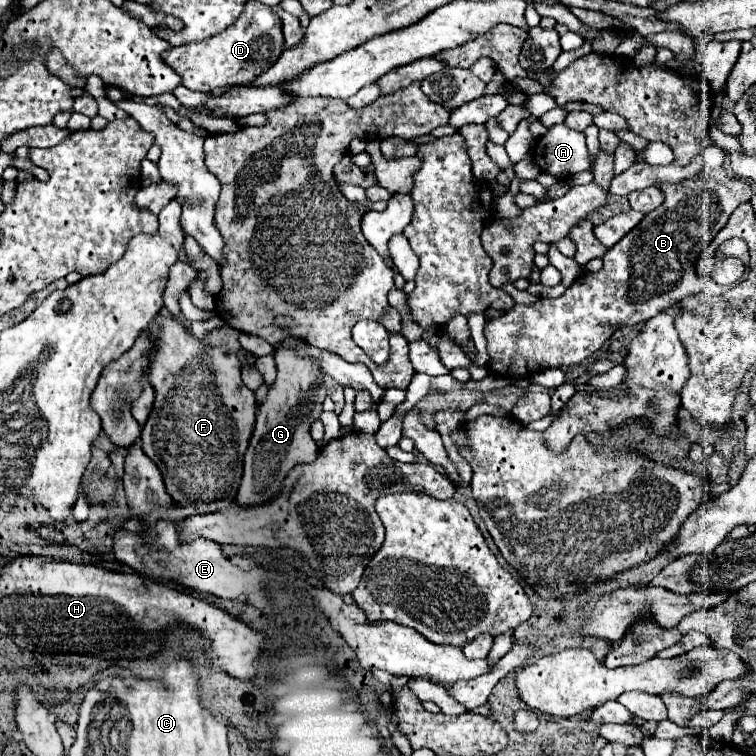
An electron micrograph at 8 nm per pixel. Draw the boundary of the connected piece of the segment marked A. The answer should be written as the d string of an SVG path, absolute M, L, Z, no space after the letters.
M564 124L552 126L534 144L534 162L542 172L566 180L568 176L590 170L590 158L584 134L570 130Z

